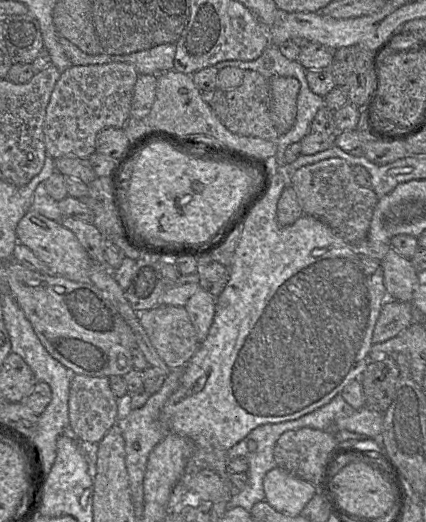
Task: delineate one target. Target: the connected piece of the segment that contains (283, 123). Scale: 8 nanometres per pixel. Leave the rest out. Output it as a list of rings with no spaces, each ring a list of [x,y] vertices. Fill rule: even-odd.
[[[273,76],[269,85],[269,115],[278,134],[285,134],[296,120],[300,83],[294,77]]]

